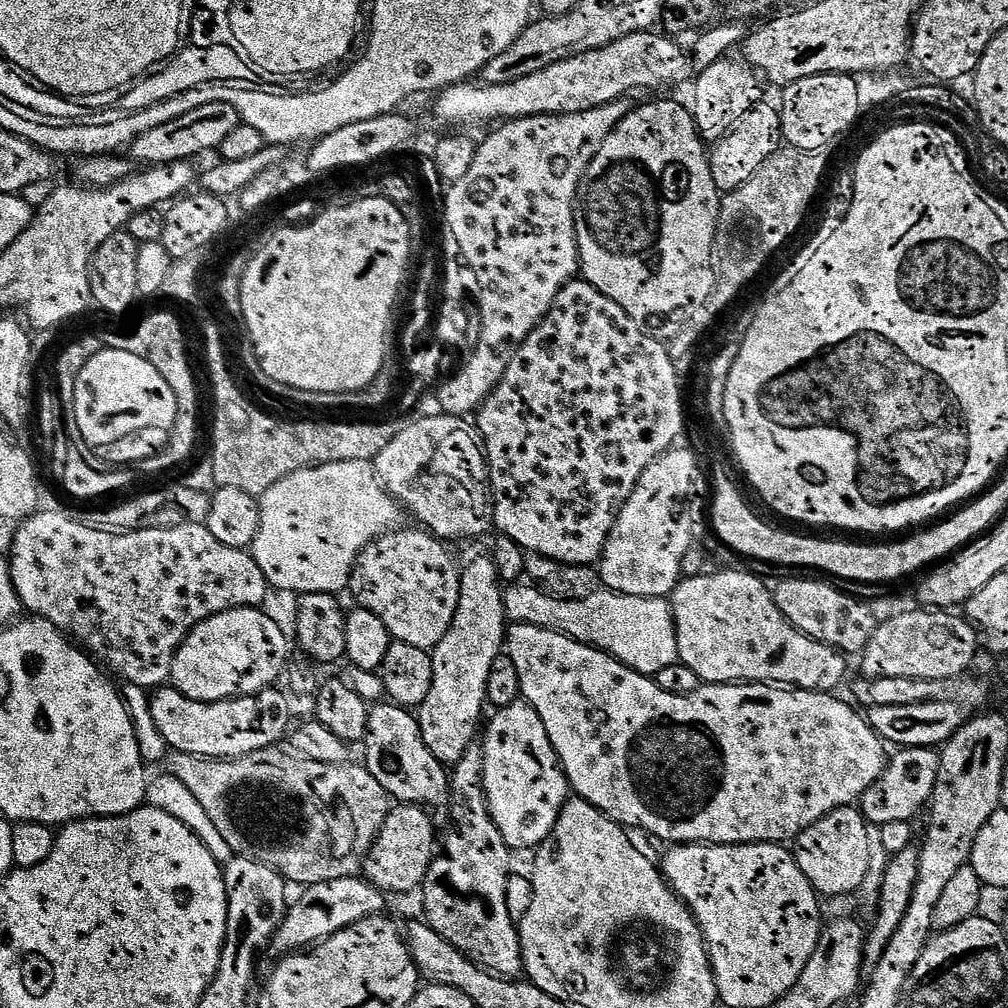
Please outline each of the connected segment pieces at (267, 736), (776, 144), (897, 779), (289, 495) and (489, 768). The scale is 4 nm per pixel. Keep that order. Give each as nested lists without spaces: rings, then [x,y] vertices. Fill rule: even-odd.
[[[161,686],[151,693],[150,699],[154,723],[171,751],[205,756],[211,760],[235,760],[238,756],[249,756],[263,748],[279,745],[284,731],[285,736],[289,731],[288,700],[276,691],[265,690],[257,692],[255,696],[237,696],[234,700],[219,700],[207,704],[194,698],[186,698],[186,694],[171,686]]]
[[[767,102],[754,105],[722,139],[711,145],[710,163],[714,186],[721,194],[738,190],[746,182],[750,182],[750,178],[754,178],[762,162],[779,152],[781,147],[779,111],[773,105],[771,108]]]
[[[900,748],[897,756],[887,761],[884,773],[864,791],[858,807],[869,825],[879,826],[886,822],[915,821],[920,811],[929,807],[938,782],[940,752],[936,748]]]
[[[369,461],[334,462],[303,468],[270,486],[258,500],[260,529],[254,538],[250,554],[258,562],[269,585],[278,590],[297,594],[309,592],[343,593],[352,576],[360,551],[385,532],[393,531],[401,523],[402,509],[376,476]]]
[[[517,702],[501,708],[495,715],[496,717],[489,722],[488,729],[486,724],[482,732],[484,793],[488,799],[488,809],[494,818],[494,826],[498,826],[509,848],[535,850],[552,833],[561,810],[570,799],[568,779],[564,767],[560,765],[558,754],[546,734],[546,726],[542,726],[542,718],[538,718],[536,711],[527,702]]]

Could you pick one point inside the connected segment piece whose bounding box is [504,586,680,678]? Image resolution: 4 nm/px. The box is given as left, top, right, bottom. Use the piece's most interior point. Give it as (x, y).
(639, 631)

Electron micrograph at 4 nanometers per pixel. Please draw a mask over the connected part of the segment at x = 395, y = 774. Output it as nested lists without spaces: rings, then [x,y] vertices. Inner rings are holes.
[[[391,702],[377,703],[368,713],[368,732],[364,735],[362,747],[362,760],[368,772],[382,782],[393,801],[419,804],[429,809],[447,809],[450,803],[449,773],[445,765],[440,764],[434,754],[430,754],[422,738],[419,719],[409,709]]]

